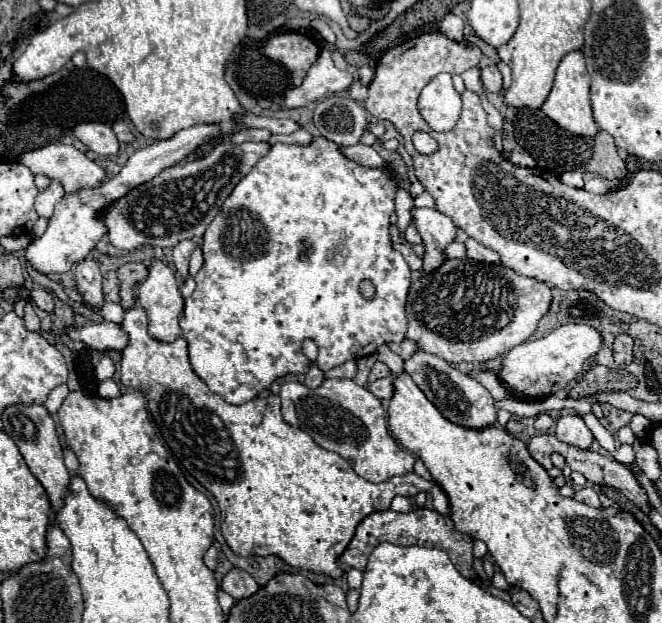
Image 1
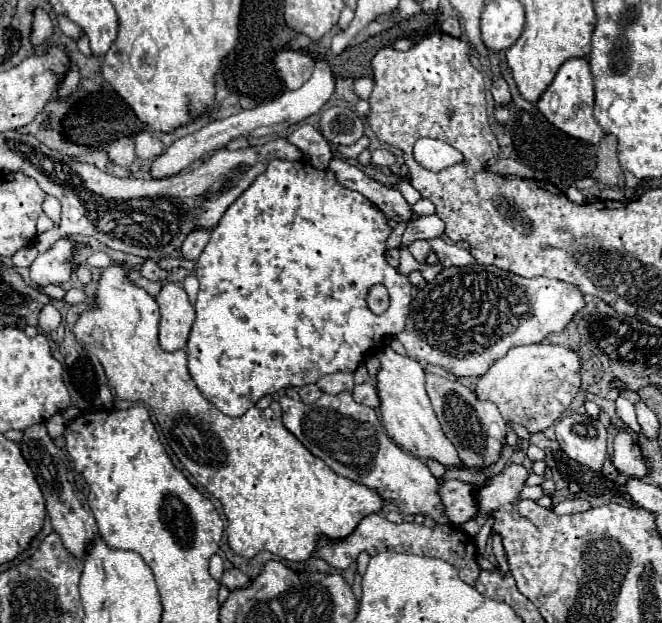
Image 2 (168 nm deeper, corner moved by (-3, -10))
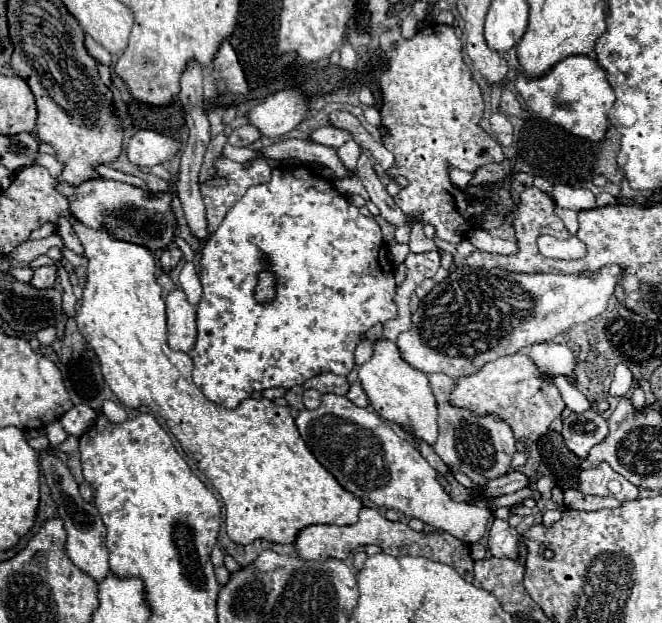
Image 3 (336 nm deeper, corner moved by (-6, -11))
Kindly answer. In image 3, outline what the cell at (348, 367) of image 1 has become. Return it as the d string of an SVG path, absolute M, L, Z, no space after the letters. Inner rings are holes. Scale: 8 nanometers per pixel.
M317 374L313 376L311 380L305 380L303 382L303 388L309 390L309 388L315 388L319 390L321 394L345 394L349 390L349 382L345 376L337 376L337 374Z

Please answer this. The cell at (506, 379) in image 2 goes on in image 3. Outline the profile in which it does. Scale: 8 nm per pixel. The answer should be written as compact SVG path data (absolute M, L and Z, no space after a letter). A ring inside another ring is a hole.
M523 352L497 358L495 362L487 362L483 368L479 368L479 372L473 372L471 376L459 376L449 396L449 404L457 408L467 408L477 416L499 416L503 422L509 424L515 440L537 440L549 430L549 424L565 410L565 402L557 386L547 382L535 368L531 358Z

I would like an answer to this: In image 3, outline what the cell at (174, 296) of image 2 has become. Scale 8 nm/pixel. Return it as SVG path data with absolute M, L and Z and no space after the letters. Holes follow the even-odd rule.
M173 290L165 298L167 302L167 330L169 346L173 350L189 352L195 346L197 326L195 326L195 308L187 302L183 290Z

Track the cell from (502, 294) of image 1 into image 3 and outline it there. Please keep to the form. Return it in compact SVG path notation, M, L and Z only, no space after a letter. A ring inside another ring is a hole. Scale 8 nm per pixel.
M605 264L595 272L583 274L515 274L501 268L453 268L451 274L421 300L417 312L413 314L413 328L399 334L397 346L403 360L423 374L443 372L451 378L473 374L491 360L515 354L539 342L551 342L571 326L593 320L607 308L621 278L623 268L619 268L619 264Z

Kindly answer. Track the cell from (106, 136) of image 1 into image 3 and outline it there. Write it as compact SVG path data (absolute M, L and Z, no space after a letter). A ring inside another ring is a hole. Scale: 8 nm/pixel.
M139 130L127 144L127 156L137 166L153 168L173 158L181 150L181 142L155 130Z

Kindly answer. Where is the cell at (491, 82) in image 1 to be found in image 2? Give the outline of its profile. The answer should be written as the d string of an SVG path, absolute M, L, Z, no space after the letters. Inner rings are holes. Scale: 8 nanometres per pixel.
M500 77L492 83L492 97L496 101L496 105L508 105L510 103L510 89L508 89L508 83Z

